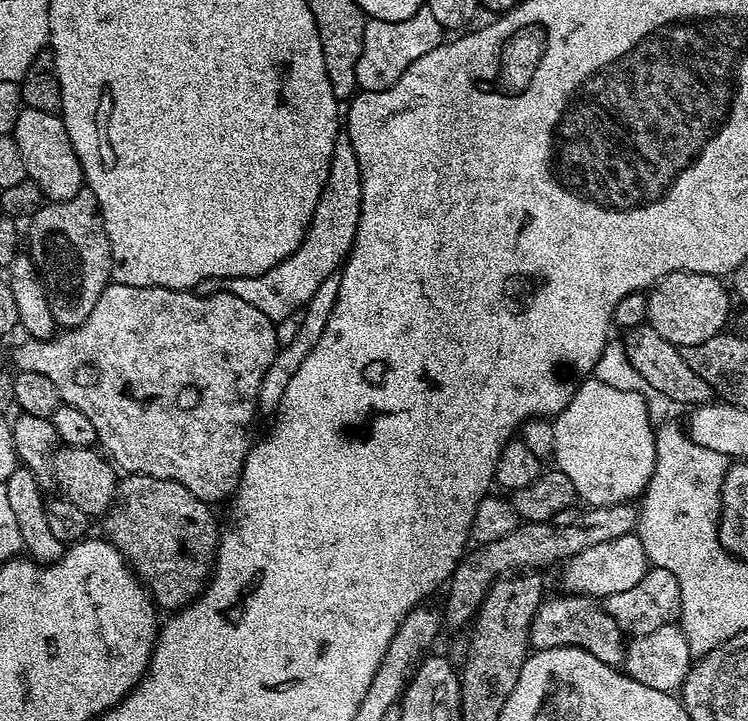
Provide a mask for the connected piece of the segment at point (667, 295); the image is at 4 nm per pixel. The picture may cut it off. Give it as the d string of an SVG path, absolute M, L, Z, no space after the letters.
M672 272L659 280L647 293L648 319L647 323L666 342L675 344L683 350L686 346L698 346L698 342L706 342L706 338L714 338L725 331L724 323L728 320L728 292L724 289L725 281L719 276L698 274L697 272Z

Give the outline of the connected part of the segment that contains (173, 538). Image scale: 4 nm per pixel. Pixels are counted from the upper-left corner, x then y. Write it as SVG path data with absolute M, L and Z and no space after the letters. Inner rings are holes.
M128 474L119 481L115 501L102 517L103 535L124 555L136 579L148 589L157 609L185 608L204 591L216 563L216 543L220 541L218 516L212 512L215 511L203 500L194 498L186 486L173 480Z

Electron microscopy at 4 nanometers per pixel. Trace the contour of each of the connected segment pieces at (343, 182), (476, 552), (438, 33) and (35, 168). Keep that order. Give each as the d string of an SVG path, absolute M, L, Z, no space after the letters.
M347 131L335 133L332 142L332 165L319 198L308 233L298 250L290 254L290 258L266 270L266 274L230 278L226 281L227 291L245 302L250 302L250 306L262 310L262 314L266 314L266 318L274 322L297 315L304 305L310 302L310 298L314 298L314 290L318 290L318 286L322 286L322 282L343 265L348 251L352 248L360 217L362 182L358 170L358 154L354 154L354 146L350 146Z
M635 503L611 504L601 508L588 506L583 510L585 512L581 511L576 515L570 526L558 526L554 522L524 522L510 534L506 534L506 538L498 538L498 542L473 547L452 571L451 580L447 581L448 601L445 602L444 608L442 607L443 619L447 623L449 620L456 628L462 627L463 624L471 625L490 586L501 576L507 576L517 570L541 570L540 568L548 568L551 564L559 565L582 550L590 550L590 546L598 546L598 542L610 542L614 538L631 536L636 531L638 508Z
M425 6L420 8L410 18L402 18L402 22L386 22L385 20L369 19L364 25L362 38L362 54L356 67L356 87L365 92L381 92L398 78L410 66L410 62L418 62L422 54L430 54L439 44L445 43L446 29L430 14Z
M21 107L16 129L10 133L26 162L28 179L44 191L49 201L69 200L85 187L84 171L78 162L78 154L70 142L63 119L57 113Z

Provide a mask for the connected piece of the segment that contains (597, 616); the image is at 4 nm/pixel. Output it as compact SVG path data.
M549 595L534 614L532 625L528 631L531 647L539 650L558 646L574 646L594 654L594 658L599 658L607 664L623 665L625 645L622 640L620 644L622 633L618 622L614 622L614 618L610 618L603 603L591 596L559 595Z

